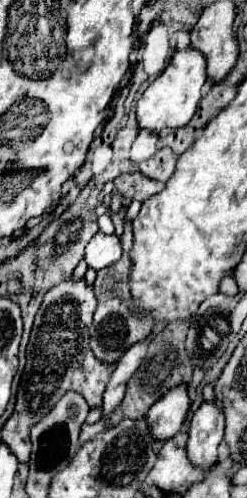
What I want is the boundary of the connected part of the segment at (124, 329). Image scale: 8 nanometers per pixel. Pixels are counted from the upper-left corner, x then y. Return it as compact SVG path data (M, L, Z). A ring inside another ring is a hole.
M124 227L120 243L122 243L122 257L116 263L100 269L96 273L96 281L94 281L98 307L96 307L94 325L90 331L90 349L96 355L96 359L100 359L102 363L108 363L108 365L116 365L120 361L120 357L124 355L124 351L128 347L132 347L132 343L146 339L150 335L150 329L152 329L152 317L150 315L136 317L128 309L128 303L130 303L130 291L128 291L130 255L128 253L132 249L132 229L130 227Z

